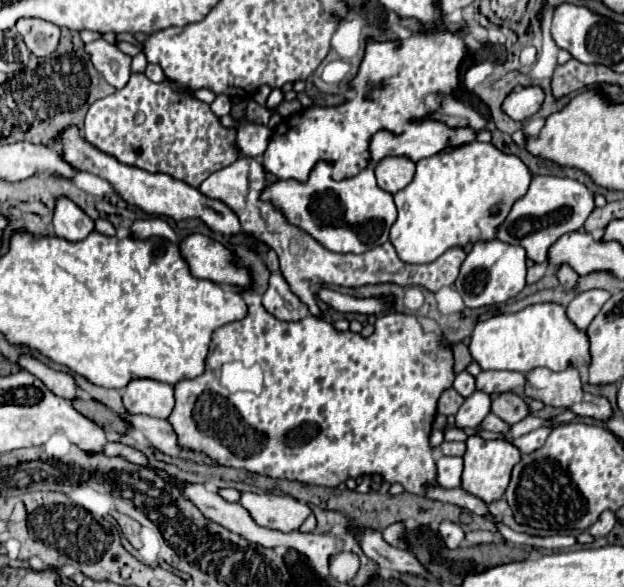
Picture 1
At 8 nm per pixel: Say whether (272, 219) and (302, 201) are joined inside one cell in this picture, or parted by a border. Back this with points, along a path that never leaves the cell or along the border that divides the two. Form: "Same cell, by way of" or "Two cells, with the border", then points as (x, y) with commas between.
Two cells, with the border (270, 179), (266, 188), (263, 188), (259, 198), (273, 204), (276, 209), (283, 213), (285, 220), (289, 224), (308, 232), (316, 240)

